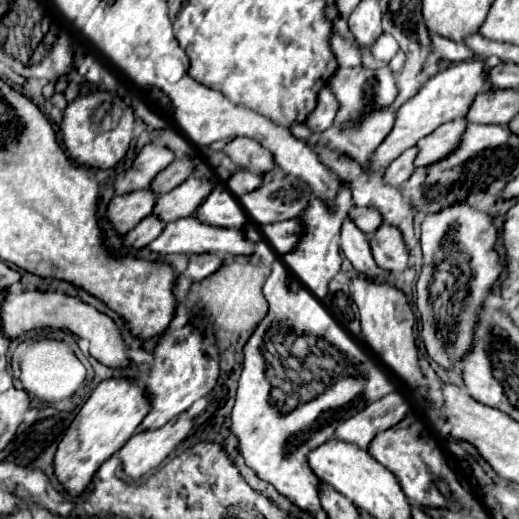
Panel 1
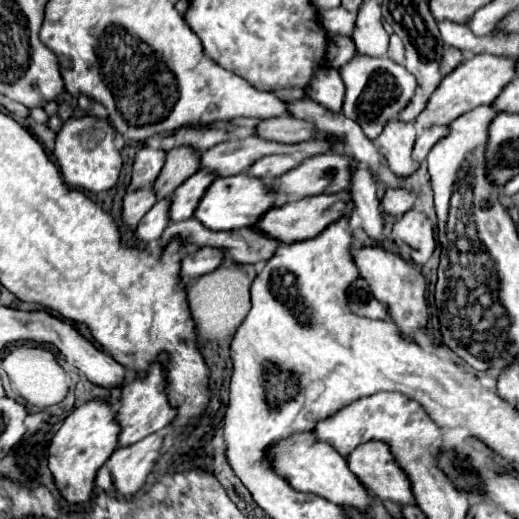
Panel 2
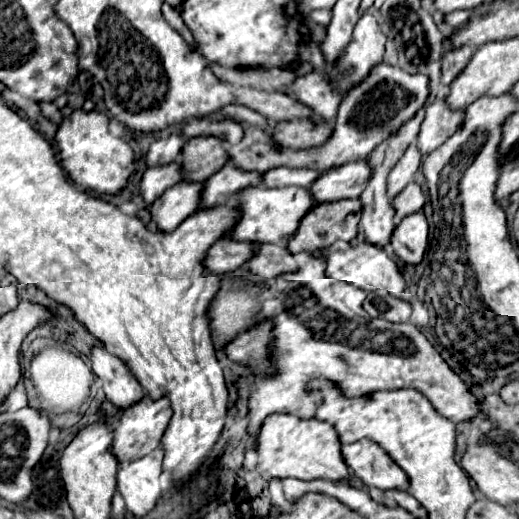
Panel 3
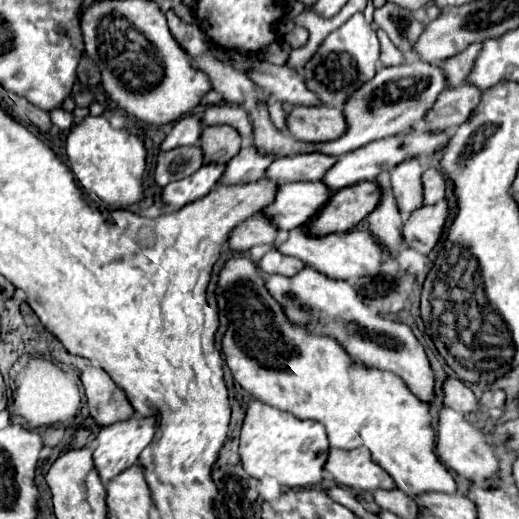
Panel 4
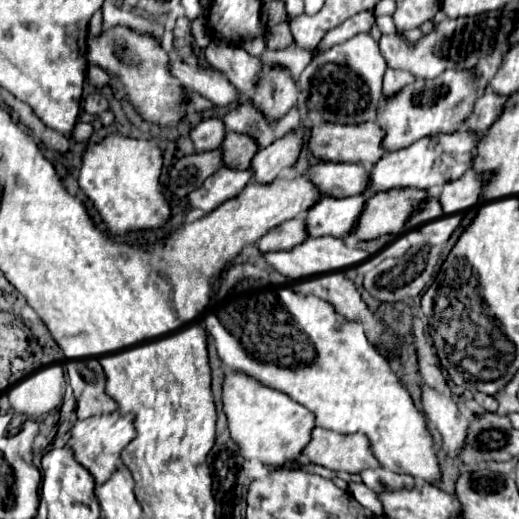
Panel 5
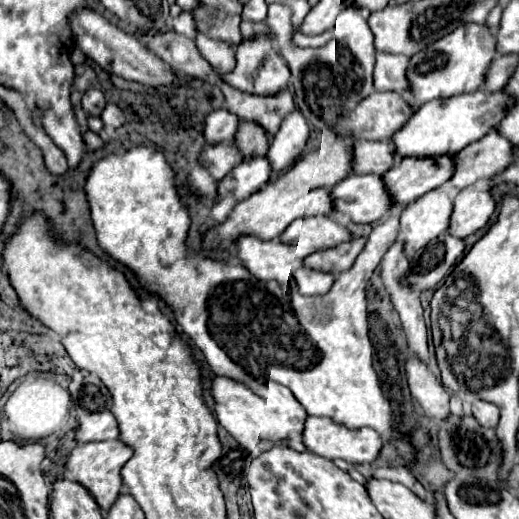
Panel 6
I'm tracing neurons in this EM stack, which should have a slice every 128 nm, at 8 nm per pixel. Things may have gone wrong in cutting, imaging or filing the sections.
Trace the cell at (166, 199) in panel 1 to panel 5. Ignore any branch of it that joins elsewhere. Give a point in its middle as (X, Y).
(282, 154)

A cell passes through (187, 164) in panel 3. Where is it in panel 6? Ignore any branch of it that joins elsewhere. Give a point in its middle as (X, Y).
(248, 138)

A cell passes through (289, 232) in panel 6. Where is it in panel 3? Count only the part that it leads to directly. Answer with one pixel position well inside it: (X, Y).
(227, 256)

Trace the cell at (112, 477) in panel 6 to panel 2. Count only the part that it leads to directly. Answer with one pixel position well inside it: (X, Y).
(145, 409)

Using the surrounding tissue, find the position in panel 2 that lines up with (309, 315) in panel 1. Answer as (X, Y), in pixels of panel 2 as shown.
(292, 318)

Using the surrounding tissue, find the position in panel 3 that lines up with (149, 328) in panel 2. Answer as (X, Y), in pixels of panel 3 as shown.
(159, 331)

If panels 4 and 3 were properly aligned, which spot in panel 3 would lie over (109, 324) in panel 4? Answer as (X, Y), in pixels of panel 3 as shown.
(115, 316)

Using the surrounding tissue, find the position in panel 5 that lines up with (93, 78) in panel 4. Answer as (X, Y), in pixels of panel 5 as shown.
(100, 90)

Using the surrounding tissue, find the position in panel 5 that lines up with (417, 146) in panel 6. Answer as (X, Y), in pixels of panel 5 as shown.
(419, 170)

